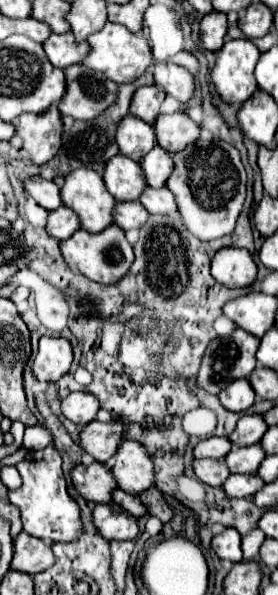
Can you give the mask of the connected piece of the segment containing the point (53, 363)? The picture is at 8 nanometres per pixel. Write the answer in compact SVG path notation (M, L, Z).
M40 337L40 349L32 365L38 381L58 381L72 365L72 343L64 337Z

